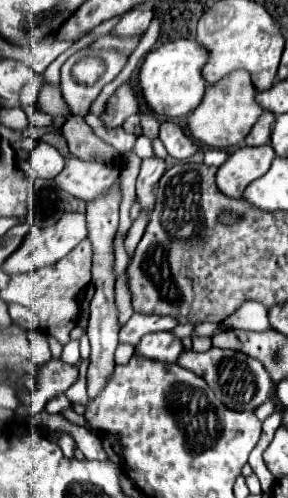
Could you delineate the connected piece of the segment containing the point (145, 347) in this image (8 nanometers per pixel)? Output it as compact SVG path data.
M168 331L160 333L150 333L142 337L142 341L134 347L136 355L142 355L152 361L162 361L162 363L174 363L178 355L182 353L182 343L178 337L174 337Z

